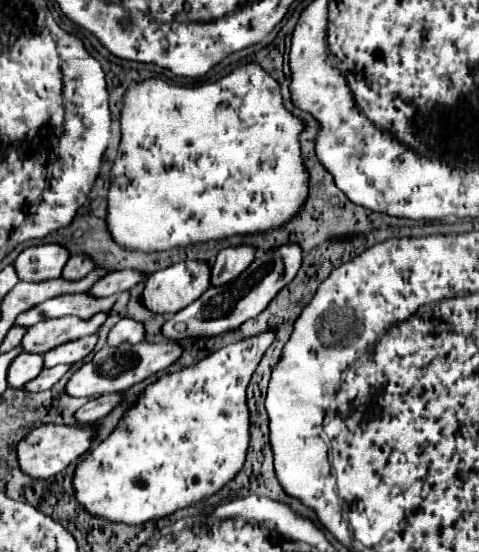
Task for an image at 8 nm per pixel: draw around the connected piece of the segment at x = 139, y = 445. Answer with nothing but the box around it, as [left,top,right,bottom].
[73,325,275,525]

